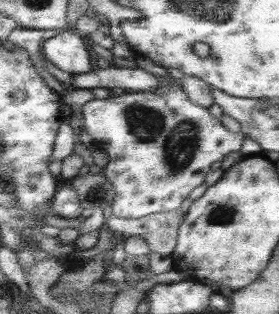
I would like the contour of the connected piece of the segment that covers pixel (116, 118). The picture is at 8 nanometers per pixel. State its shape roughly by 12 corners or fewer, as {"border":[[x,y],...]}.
{"border":[[165,68],[82,106],[112,215],[180,210],[232,133]]}

